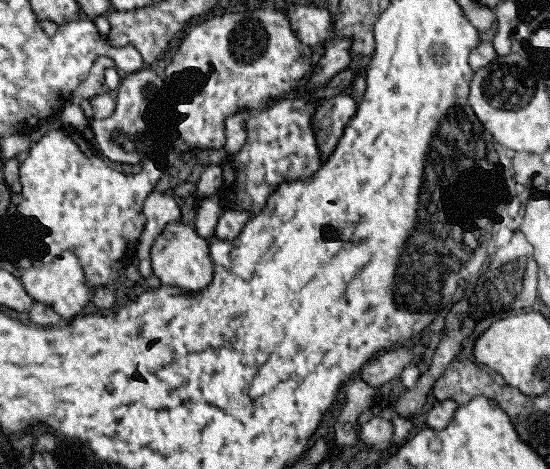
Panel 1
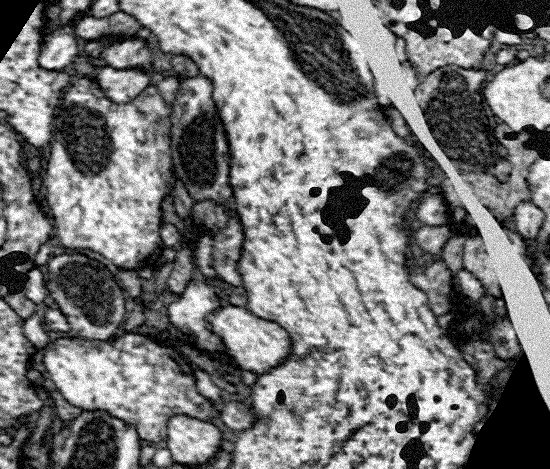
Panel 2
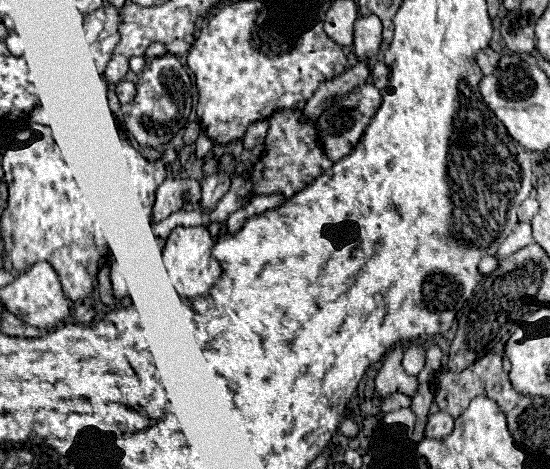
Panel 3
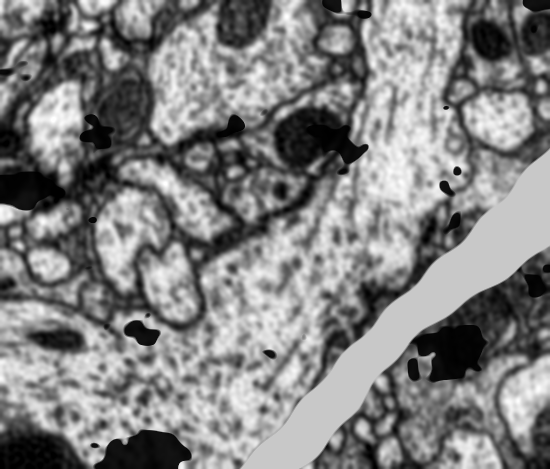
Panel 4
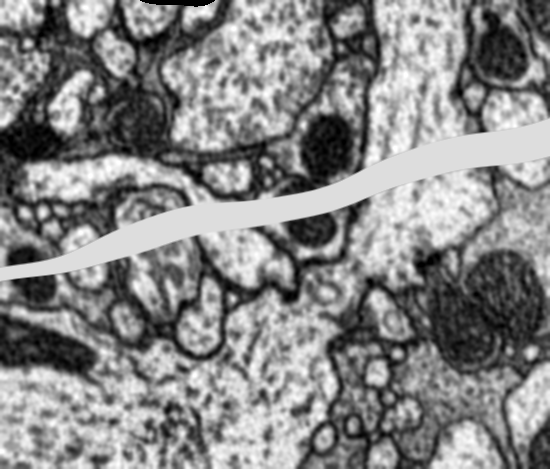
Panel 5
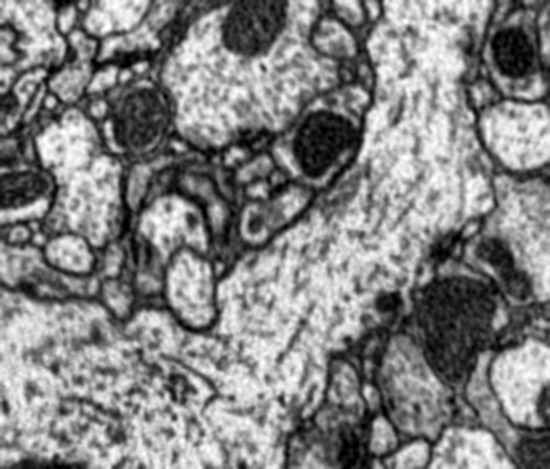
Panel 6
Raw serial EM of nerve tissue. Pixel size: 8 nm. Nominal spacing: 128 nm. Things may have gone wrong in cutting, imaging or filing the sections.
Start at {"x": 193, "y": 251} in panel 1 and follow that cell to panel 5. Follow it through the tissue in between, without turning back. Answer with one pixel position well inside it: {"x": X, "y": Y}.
{"x": 199, "y": 333}

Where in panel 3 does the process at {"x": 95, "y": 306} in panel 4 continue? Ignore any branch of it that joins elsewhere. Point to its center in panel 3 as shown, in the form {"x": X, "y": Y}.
{"x": 85, "y": 314}

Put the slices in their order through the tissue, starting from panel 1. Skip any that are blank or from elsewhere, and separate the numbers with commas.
1, 3, 2, 6, 4, 5

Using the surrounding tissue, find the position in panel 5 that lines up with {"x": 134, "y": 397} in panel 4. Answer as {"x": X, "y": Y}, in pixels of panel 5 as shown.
{"x": 144, "y": 424}

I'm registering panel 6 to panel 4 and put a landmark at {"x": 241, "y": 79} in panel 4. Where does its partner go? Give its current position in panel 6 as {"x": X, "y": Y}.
{"x": 260, "y": 81}

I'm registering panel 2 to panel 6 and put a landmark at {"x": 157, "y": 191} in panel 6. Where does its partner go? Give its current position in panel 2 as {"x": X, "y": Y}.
{"x": 163, "y": 320}

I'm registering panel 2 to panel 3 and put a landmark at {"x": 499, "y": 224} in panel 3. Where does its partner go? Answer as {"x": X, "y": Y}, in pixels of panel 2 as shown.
{"x": 369, "y": 83}

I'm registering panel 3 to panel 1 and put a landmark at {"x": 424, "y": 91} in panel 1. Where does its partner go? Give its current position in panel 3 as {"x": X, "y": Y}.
{"x": 436, "y": 85}

